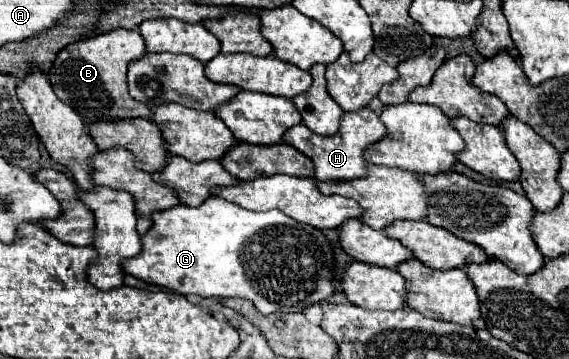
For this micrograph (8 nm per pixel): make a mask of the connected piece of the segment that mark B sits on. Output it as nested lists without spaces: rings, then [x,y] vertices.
[[[117,28],[111,32],[95,34],[89,40],[69,44],[57,54],[49,70],[49,82],[57,98],[71,106],[85,122],[151,118],[153,112],[149,106],[133,100],[127,90],[127,66],[145,54],[145,40],[139,30]]]

